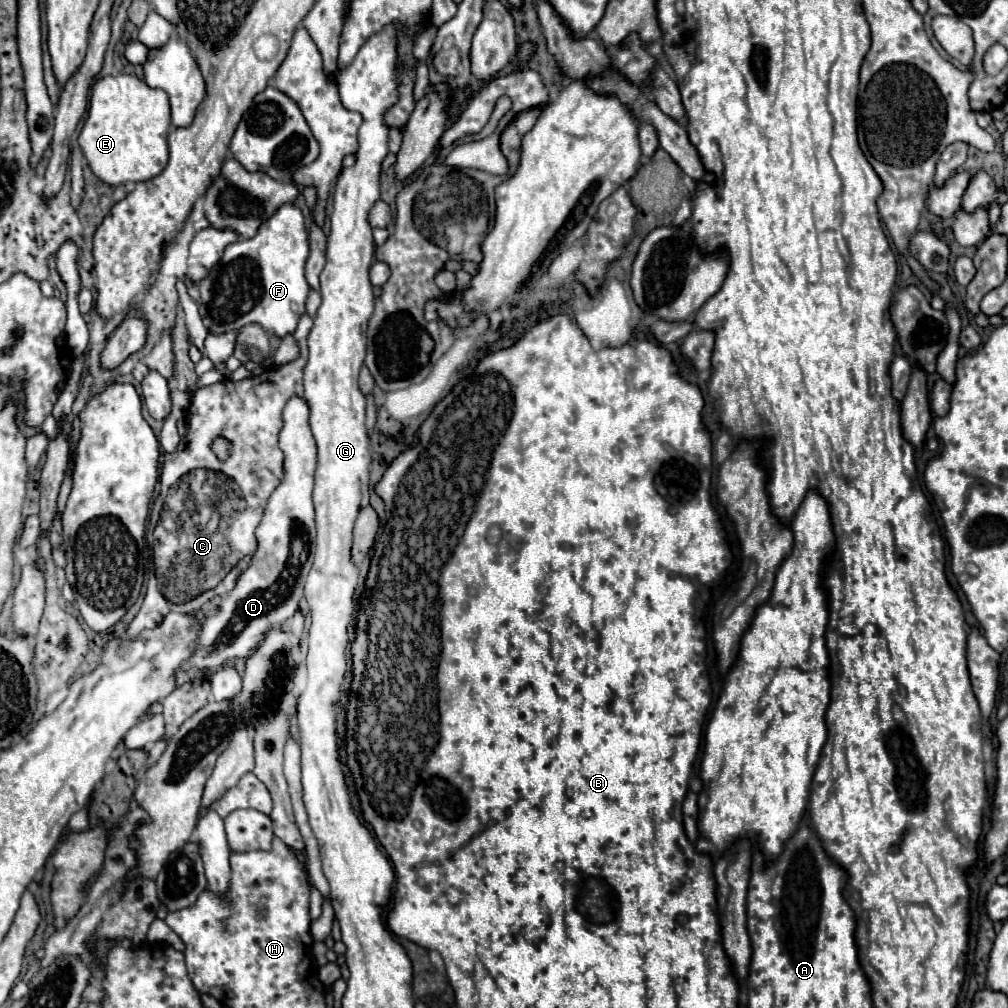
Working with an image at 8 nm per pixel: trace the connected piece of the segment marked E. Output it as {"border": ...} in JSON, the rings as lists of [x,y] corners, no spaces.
{"border":[[[134,74],[98,78],[92,86],[88,118],[78,144],[92,172],[106,184],[142,182],[158,176],[168,162],[166,134],[170,128],[170,104],[162,90],[150,88]]]}

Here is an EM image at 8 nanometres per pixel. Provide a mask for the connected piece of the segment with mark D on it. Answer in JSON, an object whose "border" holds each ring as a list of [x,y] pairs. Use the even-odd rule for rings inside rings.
{"border":[[[292,396],[282,412],[284,426],[278,438],[280,450],[284,452],[284,476],[280,486],[270,496],[264,518],[256,528],[258,550],[248,570],[238,578],[234,590],[220,598],[218,614],[204,618],[198,650],[190,658],[192,666],[206,674],[234,658],[248,658],[262,642],[264,632],[288,620],[300,606],[304,582],[312,568],[316,548],[312,488],[318,464],[318,448],[308,418],[308,402],[300,396]]]}

